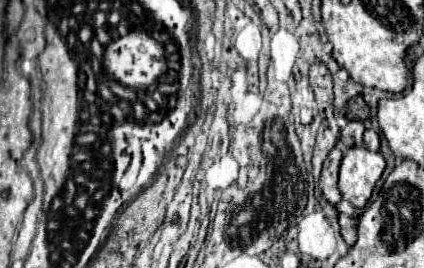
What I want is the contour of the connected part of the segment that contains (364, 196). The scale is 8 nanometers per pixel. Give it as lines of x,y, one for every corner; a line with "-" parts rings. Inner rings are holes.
357,146
349,148
343,156
341,170
339,170
339,190
341,190
343,198
349,200
355,208
365,208
383,170
385,170
385,160
379,152
369,152
367,148
357,148

